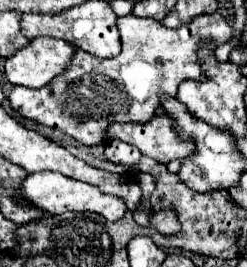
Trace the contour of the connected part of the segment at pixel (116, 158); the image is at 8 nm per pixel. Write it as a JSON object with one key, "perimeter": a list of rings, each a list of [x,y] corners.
{"perimeter":[[[112,140],[112,142],[106,144],[104,156],[106,156],[110,162],[114,162],[114,164],[134,164],[134,162],[138,162],[138,158],[140,158],[142,154],[140,154],[140,150],[136,150],[136,148],[130,146],[130,144],[124,144],[124,142],[120,142],[120,140]]]}

